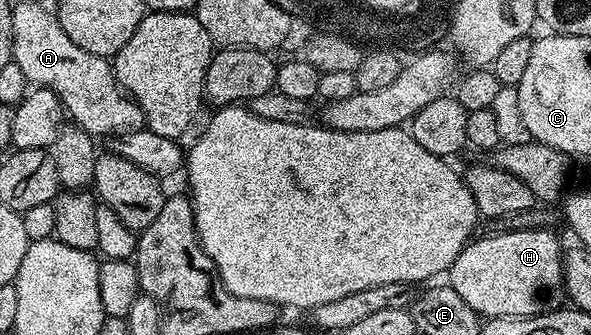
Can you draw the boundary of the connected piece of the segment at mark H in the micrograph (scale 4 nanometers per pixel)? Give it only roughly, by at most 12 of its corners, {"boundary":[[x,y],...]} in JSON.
{"boundary":[[551,228],[477,236],[447,284],[484,319],[545,312],[564,283]]}

